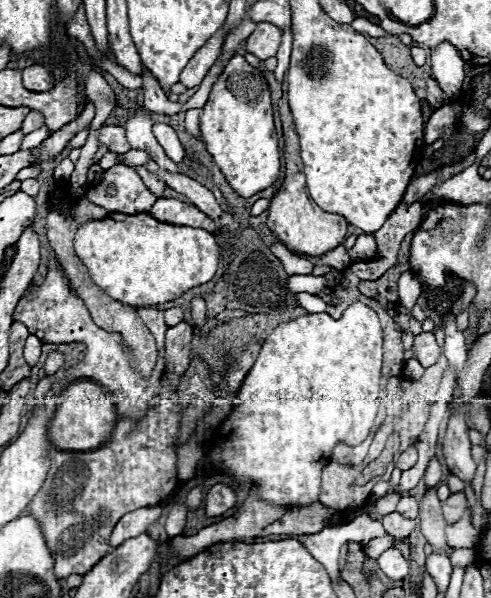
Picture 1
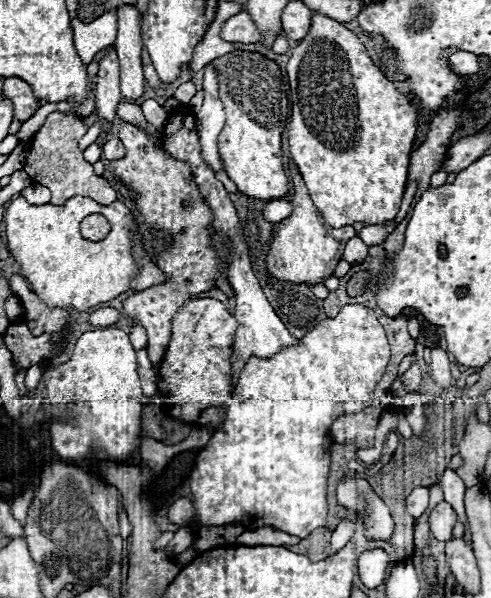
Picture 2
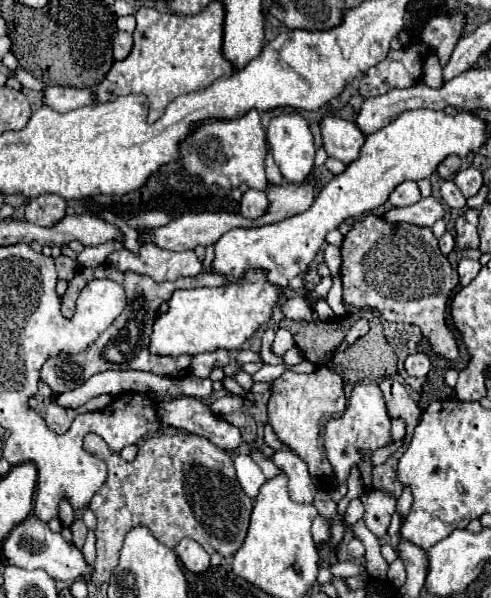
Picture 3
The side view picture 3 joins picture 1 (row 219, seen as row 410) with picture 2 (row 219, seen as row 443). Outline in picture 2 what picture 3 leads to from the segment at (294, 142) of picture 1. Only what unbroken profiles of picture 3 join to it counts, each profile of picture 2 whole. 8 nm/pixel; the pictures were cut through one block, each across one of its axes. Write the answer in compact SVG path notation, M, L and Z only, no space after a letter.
M290 160L290 176L294 182L294 198L290 200L290 204L294 206L294 210L272 230L268 262L266 262L268 272L278 280L306 282L306 284L324 283L326 278L333 275L337 263L342 259L346 243L356 236L357 232L353 226L335 229L320 220L318 210L308 196L306 184L292 160Z

